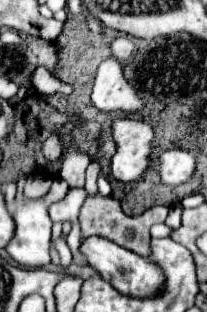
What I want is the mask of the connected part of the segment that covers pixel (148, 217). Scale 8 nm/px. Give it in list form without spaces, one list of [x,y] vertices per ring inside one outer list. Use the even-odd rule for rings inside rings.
[[[87,195],[85,203],[81,205],[81,213],[79,213],[79,225],[81,225],[81,231],[83,231],[83,237],[89,237],[89,235],[99,235],[99,237],[105,237],[137,255],[143,255],[147,257],[149,255],[149,227],[155,223],[155,215],[165,215],[167,211],[163,207],[153,207],[153,209],[147,209],[143,215],[139,217],[127,217],[123,211],[121,211],[121,205],[115,201],[115,199],[109,199],[109,197],[103,197],[103,195]]]

